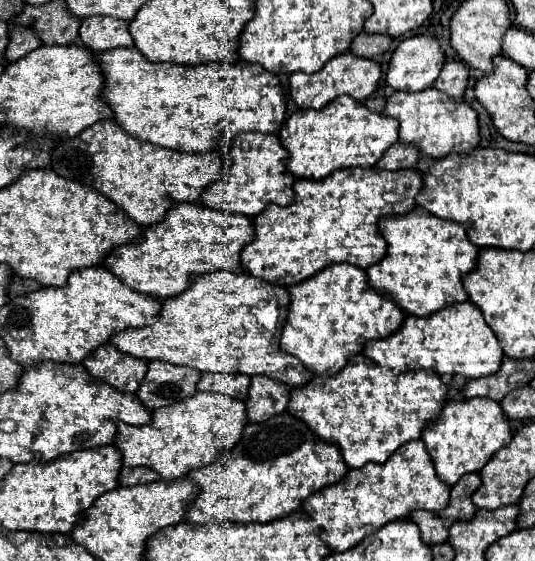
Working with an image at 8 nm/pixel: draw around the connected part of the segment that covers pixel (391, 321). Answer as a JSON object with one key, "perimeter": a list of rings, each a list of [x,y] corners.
{"perimeter":[[[333,264],[313,278],[307,278],[305,282],[293,284],[289,290],[291,302],[289,302],[289,318],[281,334],[281,348],[287,354],[297,356],[307,368],[311,368],[313,374],[337,374],[351,356],[363,352],[365,344],[369,340],[379,340],[391,336],[395,330],[399,330],[401,322],[405,320],[405,312],[385,294],[379,294],[367,278],[367,272],[351,266],[351,264]]]}

